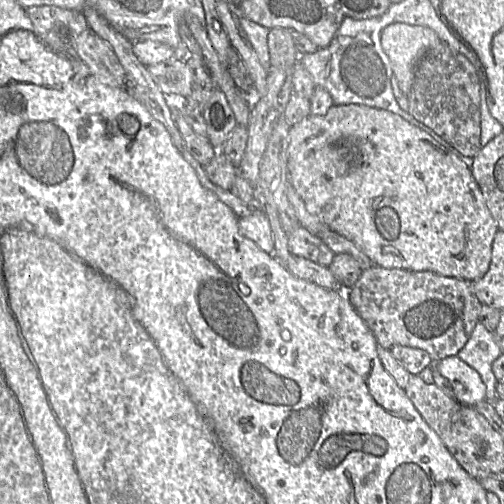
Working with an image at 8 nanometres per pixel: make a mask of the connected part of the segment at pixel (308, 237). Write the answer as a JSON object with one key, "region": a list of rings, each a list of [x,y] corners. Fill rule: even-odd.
{"region":[[[299,225],[288,234],[288,246],[292,255],[303,257],[328,267],[335,253],[316,235]]]}

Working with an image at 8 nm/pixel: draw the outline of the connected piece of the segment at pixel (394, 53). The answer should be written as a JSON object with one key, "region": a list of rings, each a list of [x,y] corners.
{"region":[[[393,23],[386,26],[381,31],[380,41],[389,57],[398,86],[408,97],[418,61],[442,41],[430,28],[406,23]]]}

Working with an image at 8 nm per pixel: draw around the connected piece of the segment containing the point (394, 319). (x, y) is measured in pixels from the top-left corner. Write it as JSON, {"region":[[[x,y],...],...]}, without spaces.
{"region":[[[377,265],[363,270],[346,295],[374,334],[378,345],[386,349],[394,345],[419,348],[425,350],[433,361],[458,354],[479,322],[482,308],[471,281],[432,271]]]}

